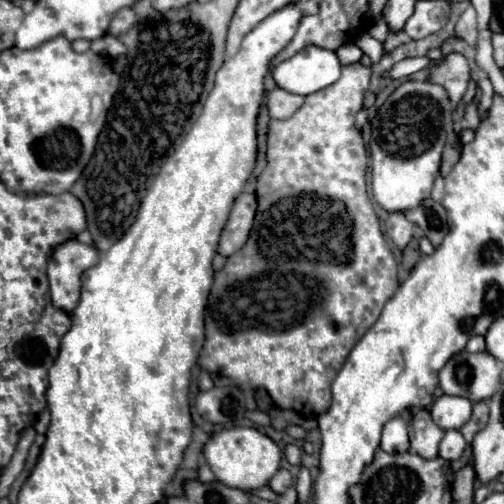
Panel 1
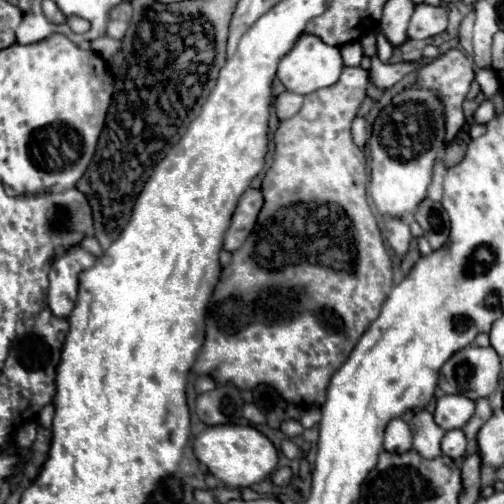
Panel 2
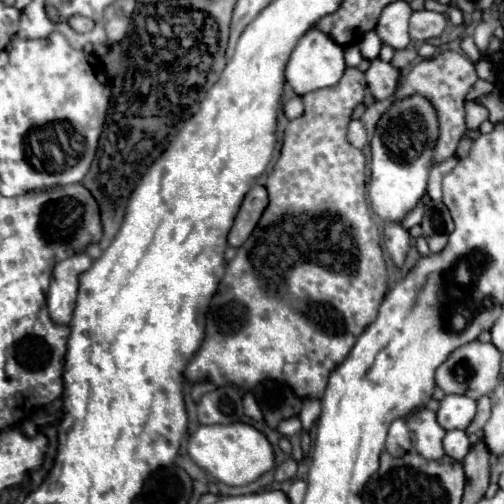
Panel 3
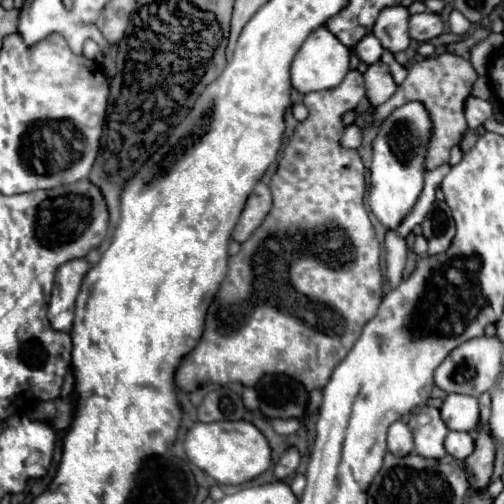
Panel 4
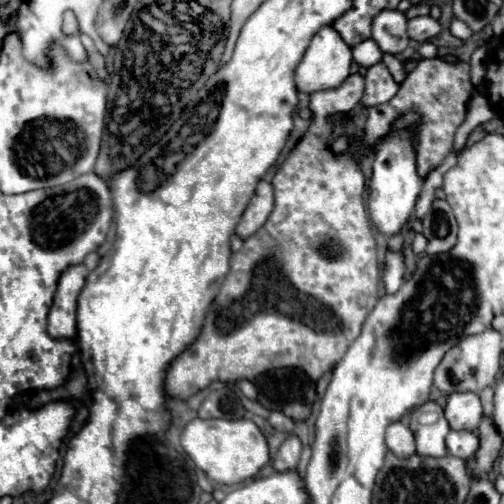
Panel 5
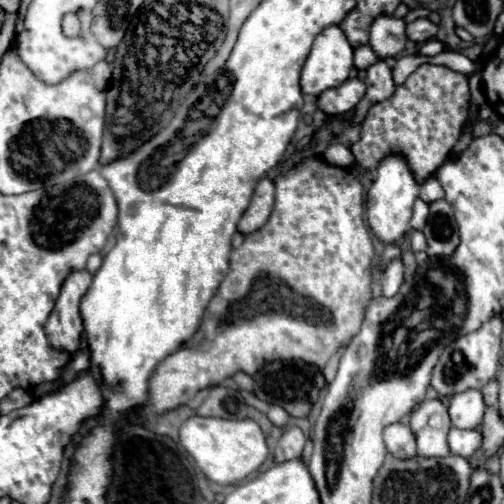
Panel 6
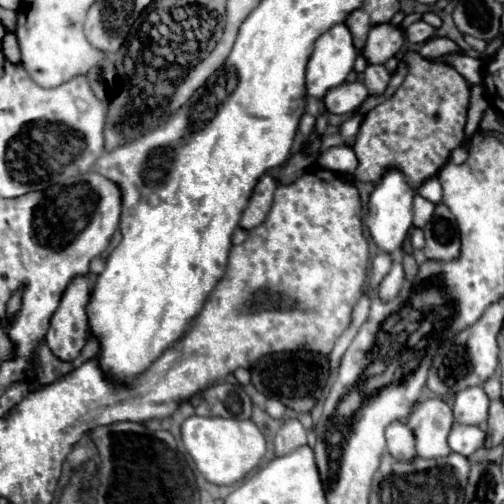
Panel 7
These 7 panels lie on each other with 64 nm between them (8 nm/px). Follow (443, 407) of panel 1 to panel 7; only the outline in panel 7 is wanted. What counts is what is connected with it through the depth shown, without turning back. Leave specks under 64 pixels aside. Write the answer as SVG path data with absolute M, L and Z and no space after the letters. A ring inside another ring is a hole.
M466 388L456 394L454 400L454 420L464 426L482 426L488 416L488 396L482 388Z

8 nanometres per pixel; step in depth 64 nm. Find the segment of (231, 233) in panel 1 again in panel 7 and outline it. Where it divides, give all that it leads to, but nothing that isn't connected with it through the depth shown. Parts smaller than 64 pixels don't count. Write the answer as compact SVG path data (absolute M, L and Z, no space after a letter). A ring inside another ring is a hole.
M264 174L258 180L258 184L256 184L252 196L250 196L248 208L244 210L244 214L240 218L240 228L242 230L252 230L252 228L260 226L266 220L266 216L268 216L268 212L272 208L274 190L276 190L276 184L274 184L272 176Z

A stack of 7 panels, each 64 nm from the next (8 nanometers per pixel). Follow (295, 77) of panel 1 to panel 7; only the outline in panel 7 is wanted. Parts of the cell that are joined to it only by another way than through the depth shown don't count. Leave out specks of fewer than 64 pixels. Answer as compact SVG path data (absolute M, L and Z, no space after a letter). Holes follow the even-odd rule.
M336 24L324 32L316 40L306 66L306 94L320 100L330 88L340 86L352 70L356 54L358 50L344 24Z

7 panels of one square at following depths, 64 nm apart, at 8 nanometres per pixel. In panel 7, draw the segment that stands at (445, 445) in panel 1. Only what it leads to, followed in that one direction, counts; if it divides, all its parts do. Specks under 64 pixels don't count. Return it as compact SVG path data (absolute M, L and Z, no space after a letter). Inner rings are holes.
M454 424L452 432L448 436L448 444L452 448L452 452L462 454L462 456L470 456L474 454L478 448L482 448L484 444L484 430L480 430L478 426L462 426L462 424Z

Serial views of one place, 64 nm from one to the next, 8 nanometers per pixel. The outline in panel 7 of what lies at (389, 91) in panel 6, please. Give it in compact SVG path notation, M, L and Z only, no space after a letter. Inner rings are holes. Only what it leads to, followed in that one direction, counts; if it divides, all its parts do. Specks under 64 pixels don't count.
M368 64L364 70L364 84L372 96L382 96L388 88L390 72L382 64ZM354 113L352 118L349 118L341 127L340 134L349 147L354 145L357 132L364 116L362 114Z

